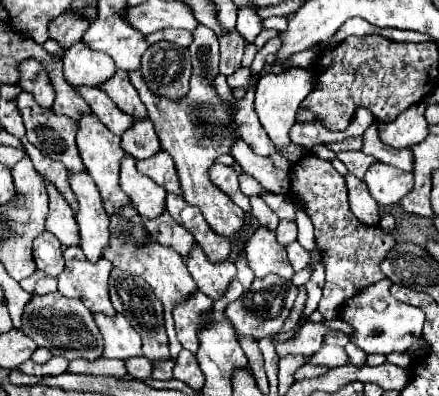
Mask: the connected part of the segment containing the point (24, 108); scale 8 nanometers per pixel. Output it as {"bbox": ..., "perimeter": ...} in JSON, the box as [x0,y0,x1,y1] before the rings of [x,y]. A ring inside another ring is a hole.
{"bbox":[17,91,83,171],"perimeter":[[[21,91],[21,95],[17,97],[17,107],[19,113],[23,117],[25,129],[27,129],[27,139],[43,153],[49,155],[53,159],[59,159],[65,163],[67,169],[71,171],[83,171],[83,163],[79,161],[79,151],[75,149],[75,133],[77,133],[77,123],[67,117],[67,115],[57,115],[51,109],[43,109],[41,105],[35,103],[35,97],[29,91]]]}

